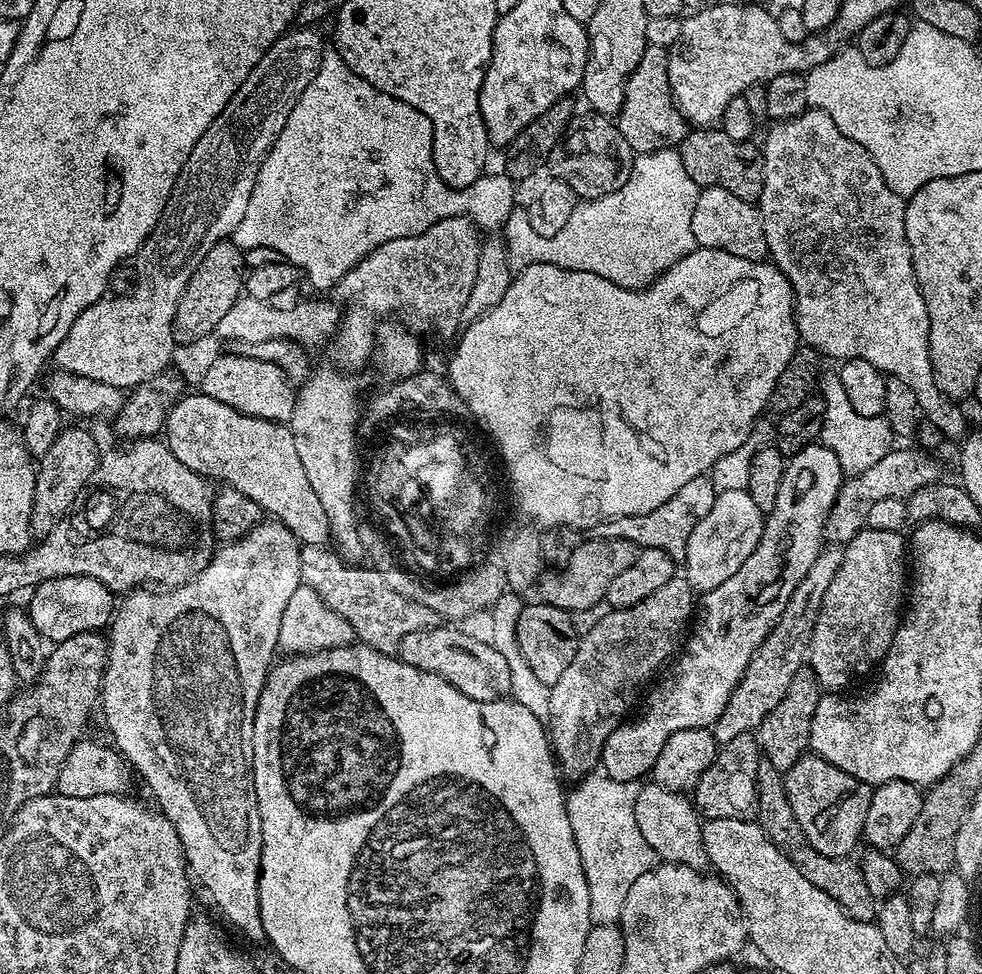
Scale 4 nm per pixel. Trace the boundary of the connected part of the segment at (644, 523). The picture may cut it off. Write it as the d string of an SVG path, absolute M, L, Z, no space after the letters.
M697 478L686 482L686 486L682 486L682 490L678 490L678 494L657 502L654 510L650 510L646 514L621 517L622 526L618 532L619 539L628 540L631 544L636 545L637 549L662 550L666 554L670 554L672 560L683 561L690 534L696 530L698 522L702 518L706 518L706 514L712 509L713 492L706 481L707 479Z

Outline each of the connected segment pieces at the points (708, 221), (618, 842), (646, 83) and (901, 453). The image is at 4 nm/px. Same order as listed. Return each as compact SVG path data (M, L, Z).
M720 187L703 188L696 199L691 229L697 247L726 250L750 261L764 260L768 253L763 219L755 205L723 191Z
M600 770L588 773L577 784L580 785L573 792L571 789L566 799L571 826L580 824L580 832L574 832L578 854L583 854L584 844L588 844L588 852L592 852L592 844L600 844L600 856L592 856L592 860L600 860L600 872L584 872L590 886L590 918L593 924L615 924L630 886L658 863L658 854L642 838L634 818L634 802L641 785L634 780L618 782Z
M649 44L624 86L624 100L620 104L618 127L622 138L626 138L626 142L632 147L633 153L676 148L685 131L686 121L672 103L672 91L668 81L668 54L668 48Z
M893 447L886 454L886 458L878 458L870 470L862 470L849 475L840 487L840 493L836 499L834 520L840 524L856 524L866 521L867 512L874 502L882 499L898 499L907 501L909 497L915 497L925 491L941 479L940 468L924 452L916 448Z

